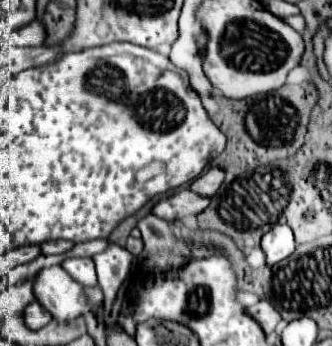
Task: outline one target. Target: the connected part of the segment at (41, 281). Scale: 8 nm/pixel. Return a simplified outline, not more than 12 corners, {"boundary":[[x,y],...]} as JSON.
{"boundary":[[60,265],[34,277],[34,297],[54,319],[86,313],[82,285]]}

